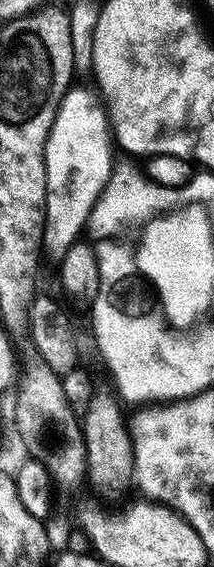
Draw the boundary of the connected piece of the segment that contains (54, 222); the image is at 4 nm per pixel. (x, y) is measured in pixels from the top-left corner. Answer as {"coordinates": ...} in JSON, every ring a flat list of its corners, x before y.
{"coordinates":[[78,86,68,89,58,108,57,118,50,128,49,138,46,140,46,218,42,234,42,255,46,261,48,259,52,264,62,261,68,253,69,246,75,244,80,237,78,236,80,232,82,234,84,231,92,208,111,176,113,167,111,148,113,149,113,140,106,111,87,91]]}

